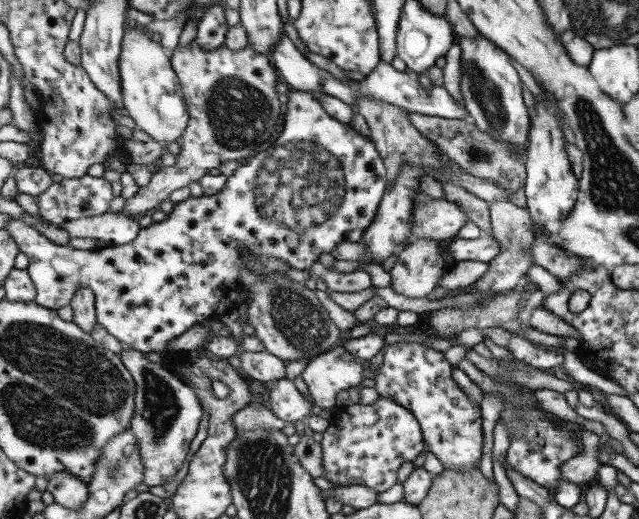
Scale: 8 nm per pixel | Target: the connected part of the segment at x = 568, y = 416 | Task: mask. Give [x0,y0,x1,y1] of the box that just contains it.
[535,389,623,455]

